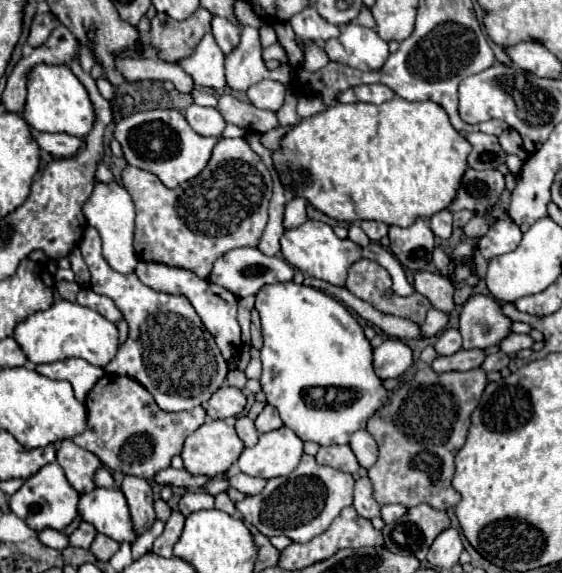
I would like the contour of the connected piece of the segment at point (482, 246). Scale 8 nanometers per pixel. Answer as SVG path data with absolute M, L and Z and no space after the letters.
M510 217L498 219L490 227L490 231L478 241L478 251L486 259L492 259L492 257L498 257L498 255L514 251L518 247L520 239L522 239L522 231Z

